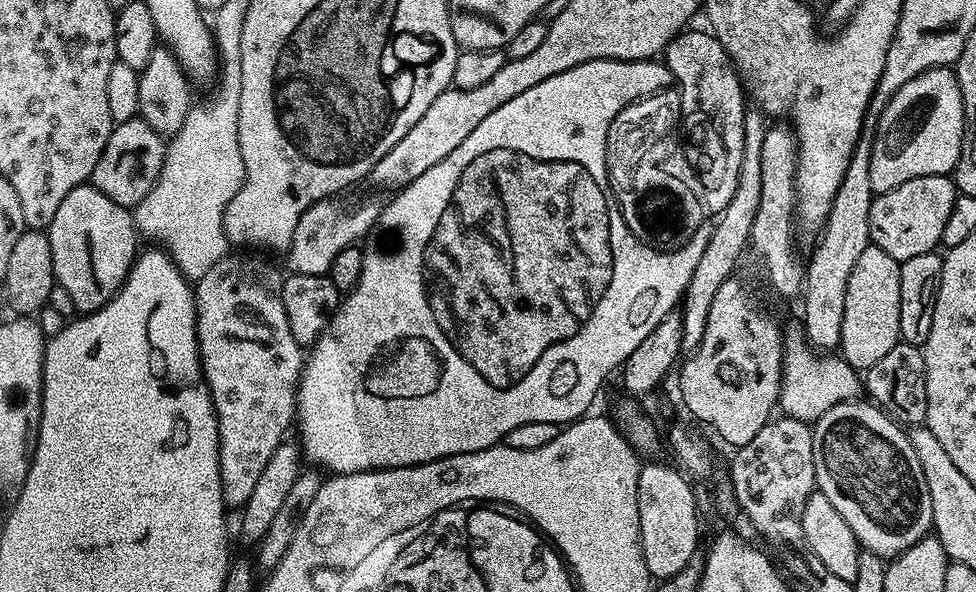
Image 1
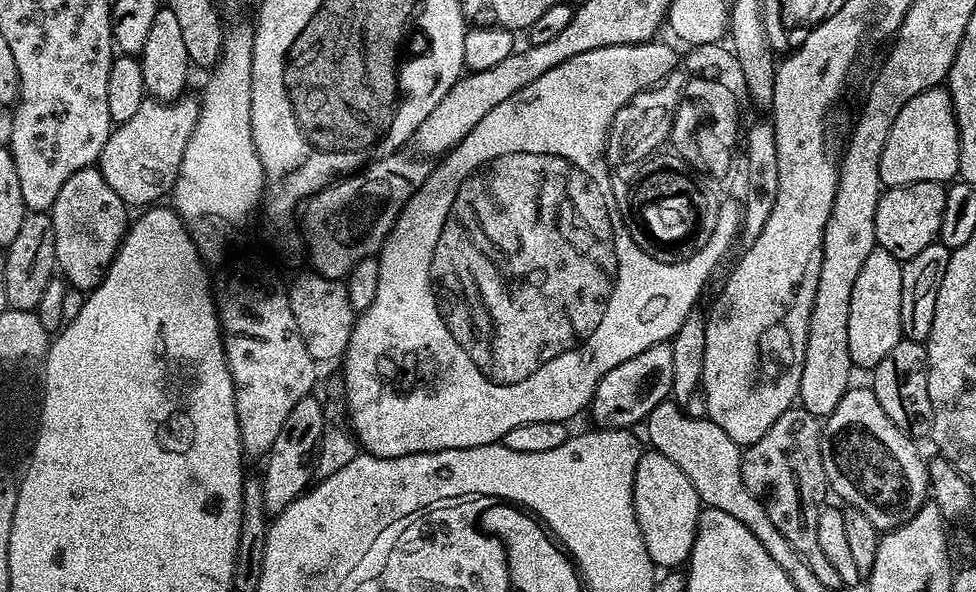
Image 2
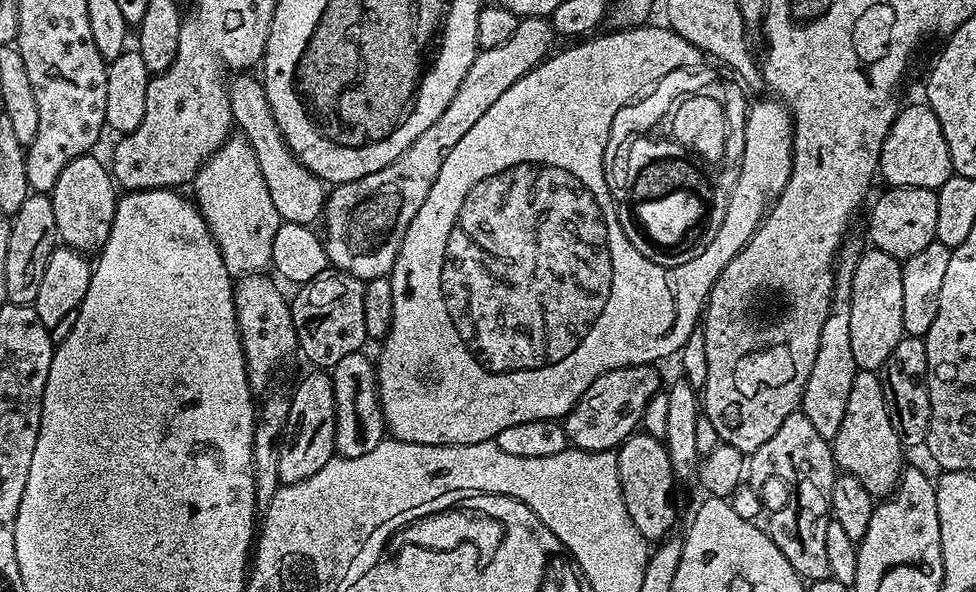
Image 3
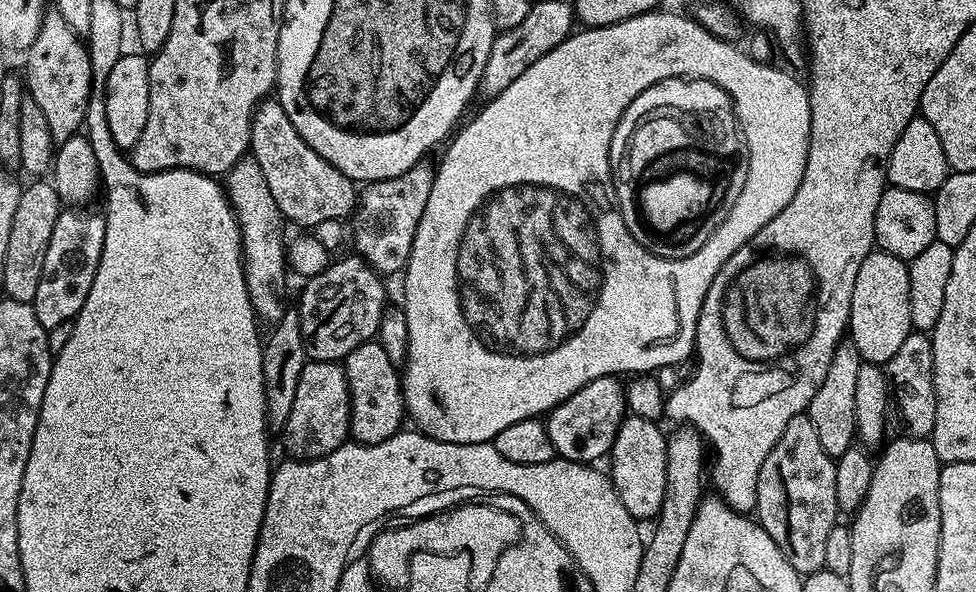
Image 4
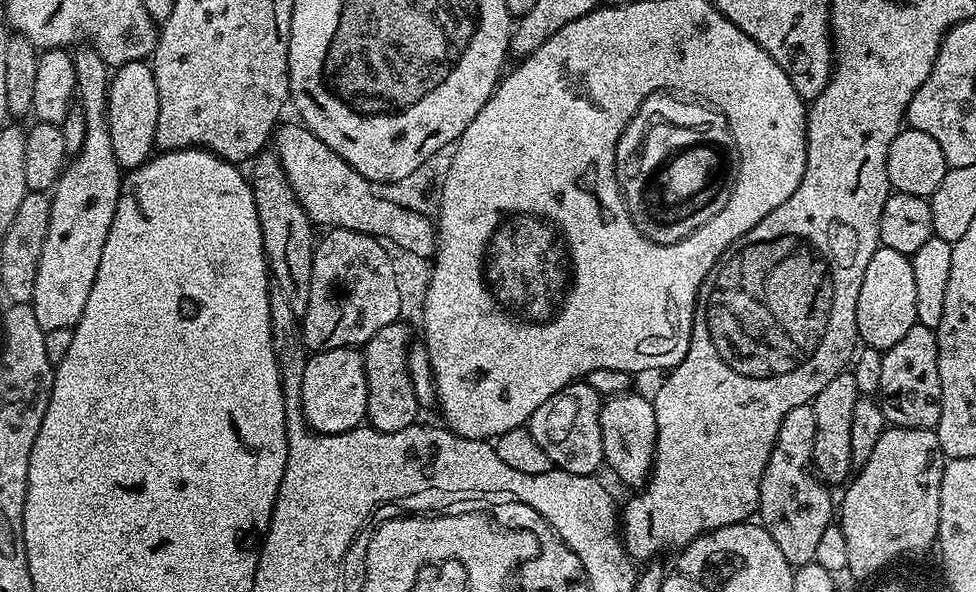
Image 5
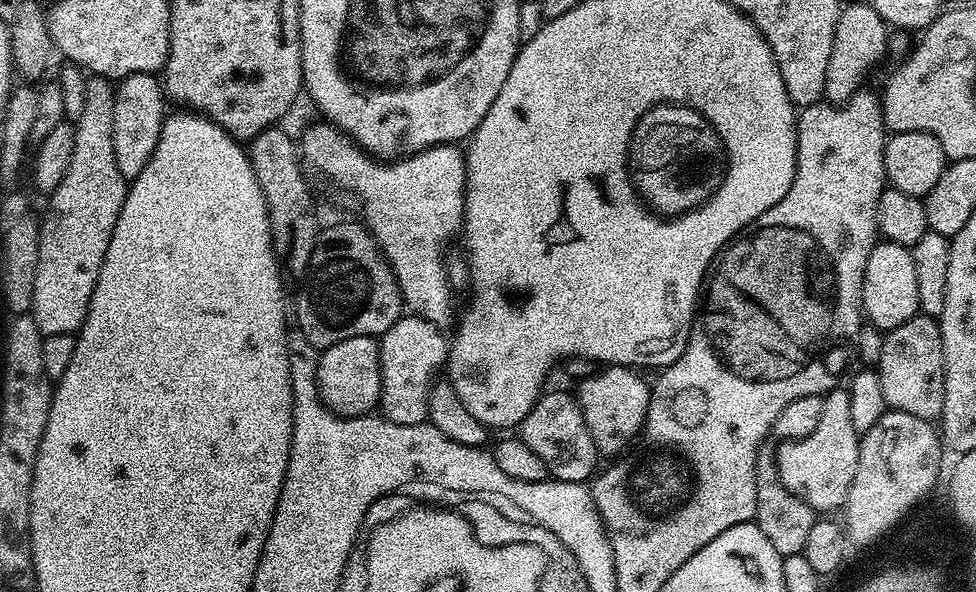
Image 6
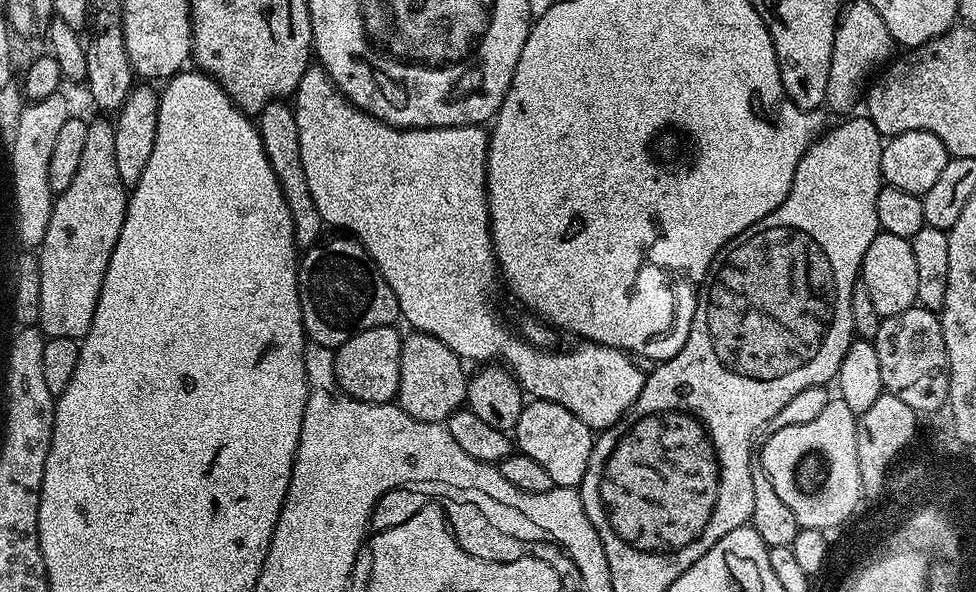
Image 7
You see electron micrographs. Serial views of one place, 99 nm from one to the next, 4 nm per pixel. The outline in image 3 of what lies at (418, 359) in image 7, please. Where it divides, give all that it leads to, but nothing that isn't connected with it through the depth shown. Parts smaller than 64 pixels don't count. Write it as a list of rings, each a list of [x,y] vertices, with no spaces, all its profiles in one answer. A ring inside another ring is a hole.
[[[363,351],[346,354],[346,358],[340,359],[330,370],[336,407],[334,442],[337,453],[346,458],[362,458],[362,454],[370,454],[370,450],[386,438],[380,391],[376,385],[376,365],[371,355],[364,355]]]

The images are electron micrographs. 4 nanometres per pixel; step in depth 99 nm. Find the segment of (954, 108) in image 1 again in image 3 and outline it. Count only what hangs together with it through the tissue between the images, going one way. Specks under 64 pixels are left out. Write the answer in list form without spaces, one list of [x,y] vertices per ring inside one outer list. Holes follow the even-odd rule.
[[[927,103],[901,107],[890,126],[886,142],[880,151],[879,175],[884,184],[894,188],[930,188],[939,190],[954,175],[950,150],[942,134],[942,126]]]

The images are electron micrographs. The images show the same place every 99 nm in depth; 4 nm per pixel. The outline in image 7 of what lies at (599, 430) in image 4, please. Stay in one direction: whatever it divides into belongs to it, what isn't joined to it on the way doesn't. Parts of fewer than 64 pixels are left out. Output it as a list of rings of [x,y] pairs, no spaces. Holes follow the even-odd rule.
[[[529,399],[524,405],[514,429],[514,444],[525,452],[546,474],[550,474],[553,485],[558,488],[579,489],[590,462],[594,443],[593,429],[587,428],[566,406],[549,400]]]

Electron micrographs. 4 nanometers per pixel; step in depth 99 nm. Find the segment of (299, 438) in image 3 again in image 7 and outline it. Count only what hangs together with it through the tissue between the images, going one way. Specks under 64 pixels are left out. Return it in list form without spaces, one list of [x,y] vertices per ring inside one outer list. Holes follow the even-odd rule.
[[[393,325],[374,326],[370,330],[362,330],[354,334],[348,341],[335,349],[336,361],[334,370],[336,371],[335,387],[344,392],[347,396],[354,397],[367,404],[391,404],[396,399],[398,390],[398,378],[400,377],[400,345],[402,343],[401,333],[396,333],[397,329]]]

